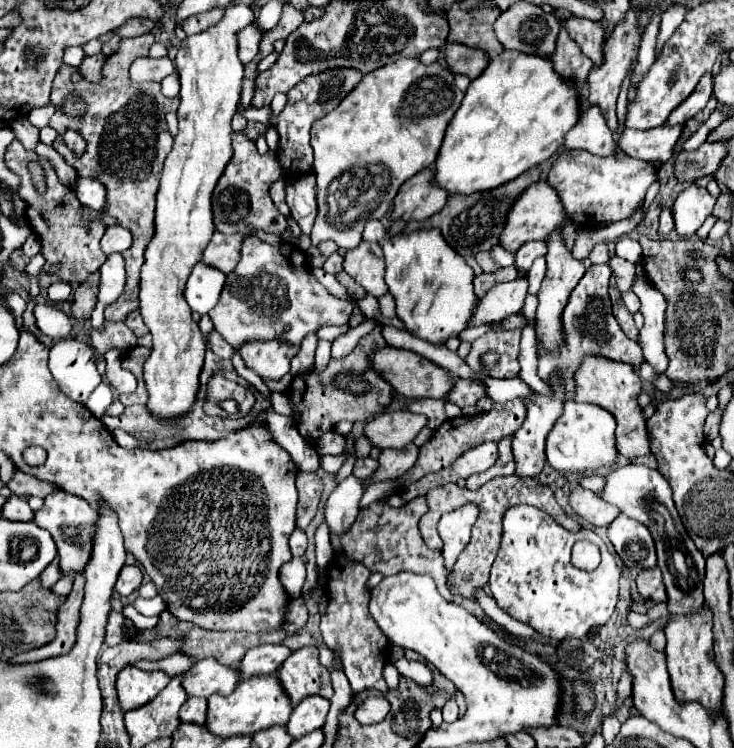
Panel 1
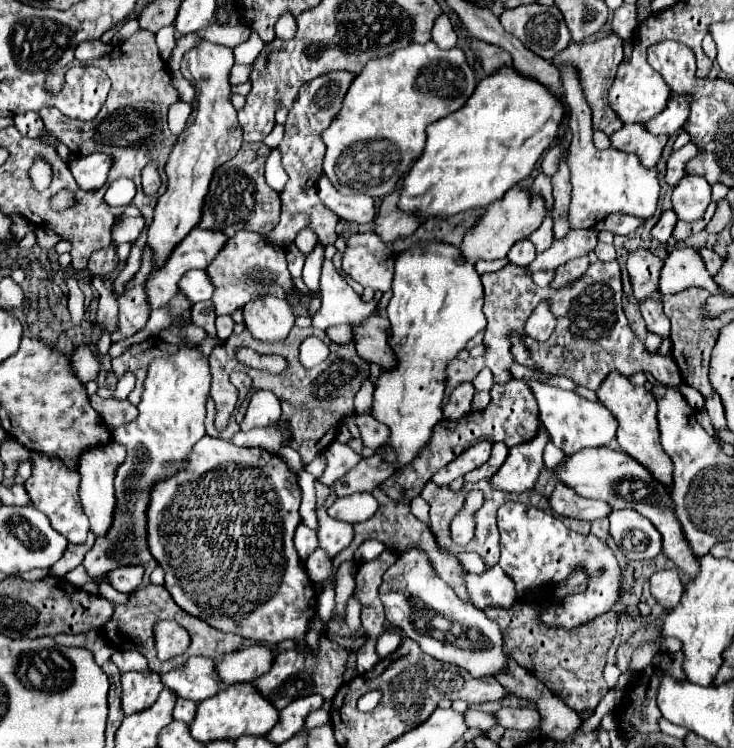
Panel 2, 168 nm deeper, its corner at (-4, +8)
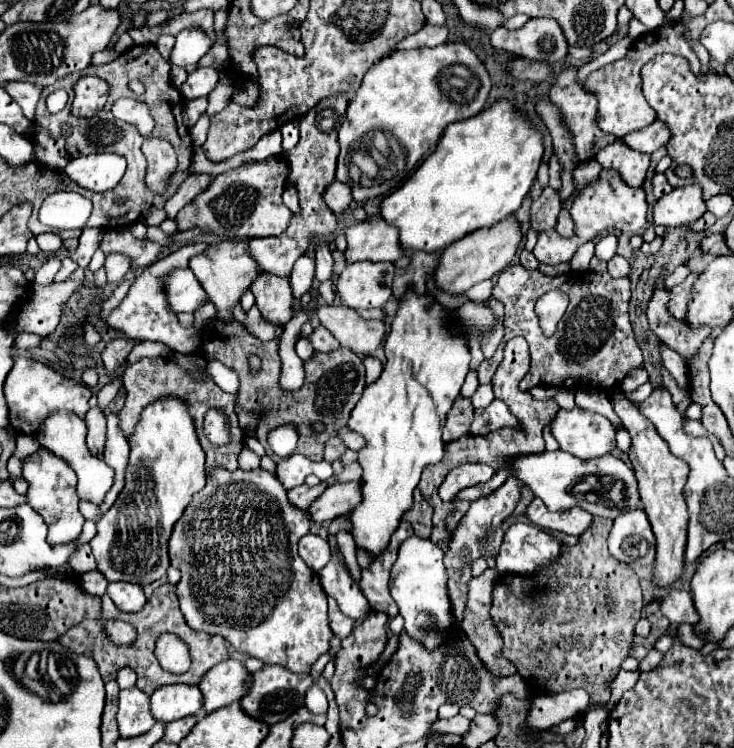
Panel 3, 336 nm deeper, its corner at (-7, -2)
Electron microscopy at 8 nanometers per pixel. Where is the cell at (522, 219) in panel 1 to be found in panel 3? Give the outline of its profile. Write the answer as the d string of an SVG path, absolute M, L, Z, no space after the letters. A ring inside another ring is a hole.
M510 215L502 223L496 223L488 229L478 229L478 231L466 235L466 239L460 239L458 243L452 243L450 247L446 247L446 251L440 253L440 259L438 259L438 265L436 265L436 271L432 277L438 285L438 289L442 289L446 293L464 293L472 285L476 285L484 279L492 279L502 269L506 269L508 263L514 259L520 241L522 241L520 227L518 227L516 219Z

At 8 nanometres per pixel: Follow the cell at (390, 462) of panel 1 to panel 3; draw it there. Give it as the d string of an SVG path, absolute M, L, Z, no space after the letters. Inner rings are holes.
M360 481L356 483L334 483L308 507L308 515L316 523L332 521L338 515L350 513L360 503Z

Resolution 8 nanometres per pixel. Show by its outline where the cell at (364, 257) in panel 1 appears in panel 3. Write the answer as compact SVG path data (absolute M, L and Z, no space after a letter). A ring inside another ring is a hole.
M352 263L336 279L336 295L354 309L382 307L392 297L392 277L392 263Z

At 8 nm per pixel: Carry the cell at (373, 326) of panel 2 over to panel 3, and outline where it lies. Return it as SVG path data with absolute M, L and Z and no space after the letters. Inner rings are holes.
M320 305L316 315L342 347L352 349L360 357L372 355L374 349L382 343L384 323L362 319L356 309L342 305Z

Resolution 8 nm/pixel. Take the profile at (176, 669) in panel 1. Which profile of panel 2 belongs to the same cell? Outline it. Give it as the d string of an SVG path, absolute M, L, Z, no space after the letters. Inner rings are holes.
M117 649L111 657L111 661L125 673L125 671L143 671L147 667L147 659L135 651L135 649Z

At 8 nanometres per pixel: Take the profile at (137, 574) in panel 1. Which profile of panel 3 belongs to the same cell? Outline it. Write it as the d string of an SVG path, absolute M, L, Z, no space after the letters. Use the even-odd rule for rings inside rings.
M108 583L108 597L114 605L126 613L140 611L146 605L146 597L140 585L134 583Z

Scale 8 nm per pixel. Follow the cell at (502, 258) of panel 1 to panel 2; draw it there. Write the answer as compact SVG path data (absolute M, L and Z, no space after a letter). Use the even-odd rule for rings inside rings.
M495 259L495 261L477 261L475 263L475 269L479 273L487 273L487 271L497 271L501 267L505 267L509 261L507 259Z

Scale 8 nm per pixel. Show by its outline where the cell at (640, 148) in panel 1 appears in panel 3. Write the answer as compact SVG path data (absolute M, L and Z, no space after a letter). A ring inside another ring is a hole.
M614 141L612 145L604 147L596 155L596 161L604 169L618 171L620 179L630 187L640 187L646 179L648 167L650 167L650 155L638 153L620 141Z

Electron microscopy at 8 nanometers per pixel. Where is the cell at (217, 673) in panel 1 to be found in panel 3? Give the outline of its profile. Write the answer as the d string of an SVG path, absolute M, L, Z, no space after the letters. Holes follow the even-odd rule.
M166 685L152 693L150 711L156 721L170 723L196 715L202 707L202 693L196 685Z

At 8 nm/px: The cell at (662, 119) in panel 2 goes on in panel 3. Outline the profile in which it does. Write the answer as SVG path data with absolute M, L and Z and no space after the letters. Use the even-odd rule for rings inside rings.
M654 121L650 127L644 127L644 129L640 129L640 131L632 131L630 135L624 135L624 137L618 139L618 141L630 145L630 149L634 149L634 151L640 151L640 153L648 153L648 155L650 155L650 153L658 151L660 147L664 147L664 145L668 143L668 139L670 139L670 131L666 129L666 125L664 125L662 121Z

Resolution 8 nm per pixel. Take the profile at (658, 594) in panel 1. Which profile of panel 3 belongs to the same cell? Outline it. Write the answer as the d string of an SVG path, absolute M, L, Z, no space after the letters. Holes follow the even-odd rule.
M672 589L666 599L660 603L662 613L670 619L672 625L682 625L682 623L698 623L698 611L694 611L694 601L692 595L686 591Z

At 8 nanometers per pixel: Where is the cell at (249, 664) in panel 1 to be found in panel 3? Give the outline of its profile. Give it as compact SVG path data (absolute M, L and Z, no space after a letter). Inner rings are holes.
M226 659L214 665L198 683L202 691L202 715L208 715L220 707L236 703L250 689L250 673L242 661Z

